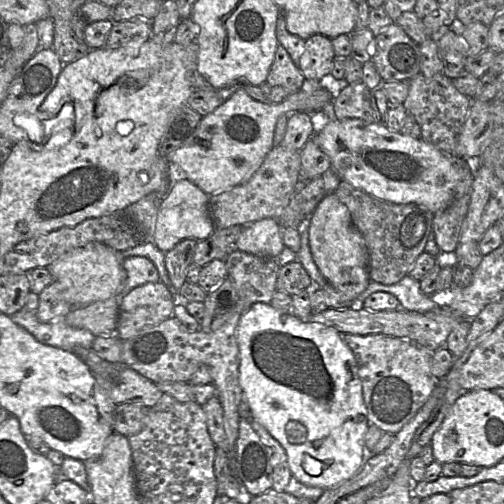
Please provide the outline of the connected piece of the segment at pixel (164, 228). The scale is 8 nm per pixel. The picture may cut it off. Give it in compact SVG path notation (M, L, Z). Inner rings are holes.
M182 179L173 183L167 194L158 201L157 219L151 241L166 253L182 240L207 239L215 229L209 211L209 196L190 180Z

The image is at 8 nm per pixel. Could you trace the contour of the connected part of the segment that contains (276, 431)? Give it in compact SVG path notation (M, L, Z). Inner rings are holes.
M257 302L247 309L240 318L237 329L237 343L239 349L239 384L251 415L283 447L292 476L307 486L324 490L353 477L361 469L368 454L371 454L382 434L387 432L383 432L376 425L369 424L356 359L352 350L344 342L342 334L332 327L312 322L309 319L298 318L291 312L280 312L271 304Z

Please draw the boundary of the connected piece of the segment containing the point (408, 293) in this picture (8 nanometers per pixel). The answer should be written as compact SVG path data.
M406 275L393 285L384 285L370 281L367 288L353 304L362 307L363 302L368 296L380 291L394 295L400 303L400 308L405 311L429 312L439 308L439 305L433 301L432 296L422 293L420 281L413 279L410 275Z

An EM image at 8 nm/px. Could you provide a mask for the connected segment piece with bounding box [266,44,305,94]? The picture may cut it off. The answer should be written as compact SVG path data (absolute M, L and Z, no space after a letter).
M278 44L266 81L271 86L281 86L292 94L302 87L304 80L304 75L287 50Z

